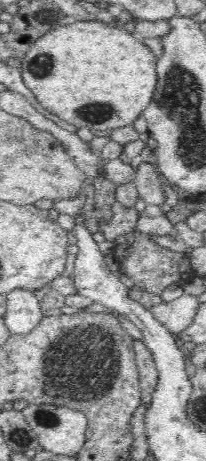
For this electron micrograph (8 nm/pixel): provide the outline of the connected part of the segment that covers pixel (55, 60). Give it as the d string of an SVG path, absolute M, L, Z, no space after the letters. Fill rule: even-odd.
M60 19L53 29L37 37L18 60L19 76L41 108L97 134L133 124L151 101L157 82L157 57L150 48L121 26L111 27L97 20Z

